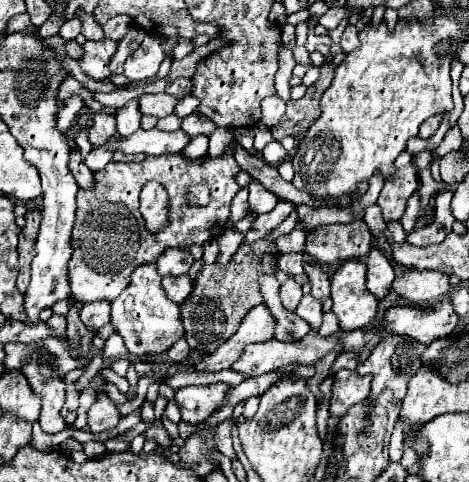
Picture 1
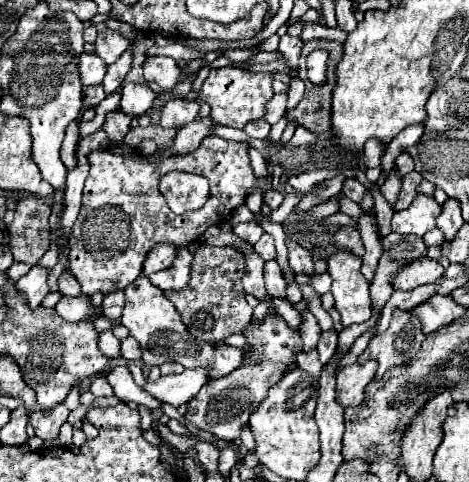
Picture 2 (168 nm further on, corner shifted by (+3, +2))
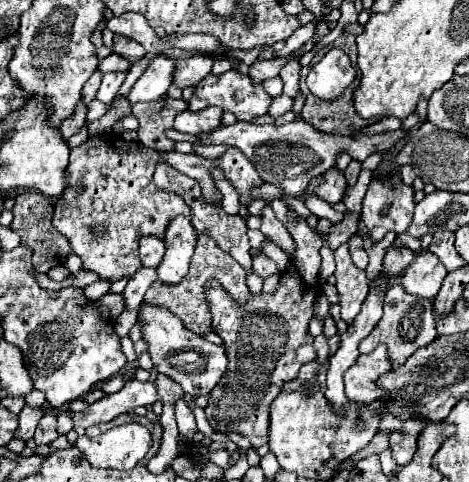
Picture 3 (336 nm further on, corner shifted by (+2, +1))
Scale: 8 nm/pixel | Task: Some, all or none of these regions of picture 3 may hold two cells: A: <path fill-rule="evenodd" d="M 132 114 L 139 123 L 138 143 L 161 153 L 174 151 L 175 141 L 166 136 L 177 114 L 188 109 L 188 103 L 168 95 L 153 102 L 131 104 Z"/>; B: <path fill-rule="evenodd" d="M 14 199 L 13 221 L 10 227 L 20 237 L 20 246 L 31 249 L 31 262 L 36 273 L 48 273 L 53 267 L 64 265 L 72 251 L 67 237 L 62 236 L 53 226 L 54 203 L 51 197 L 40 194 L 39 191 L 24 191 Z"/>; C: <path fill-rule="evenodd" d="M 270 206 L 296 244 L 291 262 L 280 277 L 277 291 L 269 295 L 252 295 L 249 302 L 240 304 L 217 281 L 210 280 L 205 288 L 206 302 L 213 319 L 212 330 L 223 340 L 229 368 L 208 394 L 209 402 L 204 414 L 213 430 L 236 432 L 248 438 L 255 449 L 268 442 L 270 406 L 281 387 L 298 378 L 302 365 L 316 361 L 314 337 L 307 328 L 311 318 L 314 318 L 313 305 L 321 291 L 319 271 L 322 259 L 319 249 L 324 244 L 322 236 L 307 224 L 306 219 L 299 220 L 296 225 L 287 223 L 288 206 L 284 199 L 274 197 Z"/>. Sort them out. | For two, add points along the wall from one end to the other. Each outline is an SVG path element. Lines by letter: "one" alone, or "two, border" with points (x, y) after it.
A: one
B: one
C: one

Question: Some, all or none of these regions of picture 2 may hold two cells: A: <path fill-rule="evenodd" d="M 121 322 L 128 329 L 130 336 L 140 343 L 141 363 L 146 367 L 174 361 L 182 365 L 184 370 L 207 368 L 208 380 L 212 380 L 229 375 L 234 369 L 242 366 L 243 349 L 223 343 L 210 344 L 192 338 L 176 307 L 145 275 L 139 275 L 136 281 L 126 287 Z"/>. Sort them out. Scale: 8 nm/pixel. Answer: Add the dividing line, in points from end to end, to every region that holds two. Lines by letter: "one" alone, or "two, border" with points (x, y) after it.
A: one

